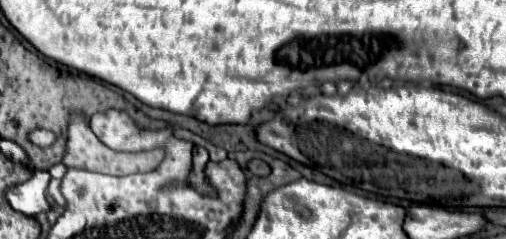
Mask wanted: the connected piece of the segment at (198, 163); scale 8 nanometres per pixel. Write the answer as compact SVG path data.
M196 146L192 154L192 174L190 174L190 180L192 180L192 184L196 184L196 188L202 188L206 192L206 188L210 188L206 184L206 180L204 180L204 168L209 161L208 150L202 148L202 146Z

